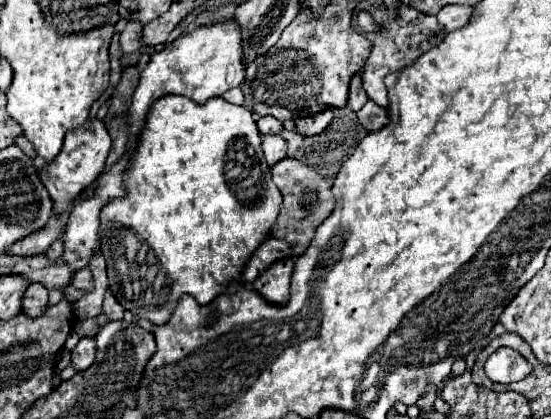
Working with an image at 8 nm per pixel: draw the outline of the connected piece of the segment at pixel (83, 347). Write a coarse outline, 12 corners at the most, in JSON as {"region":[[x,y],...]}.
{"region":[[80,339],[72,367],[80,373],[94,363],[94,339]]}

